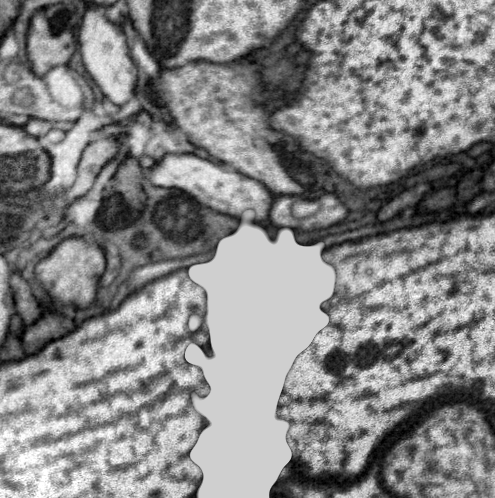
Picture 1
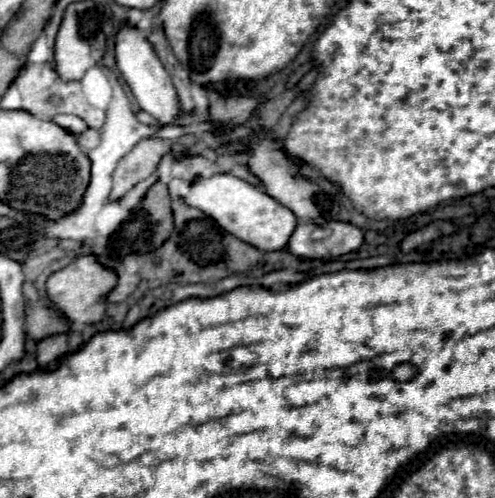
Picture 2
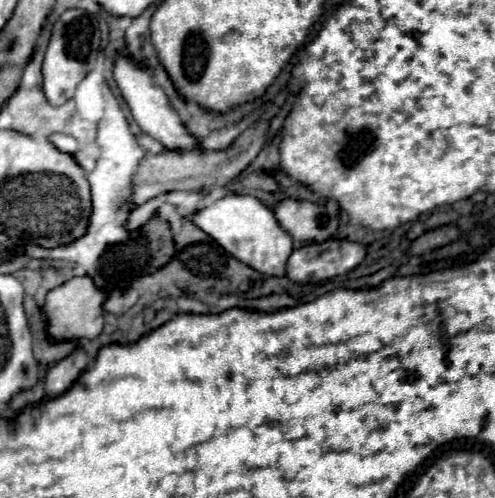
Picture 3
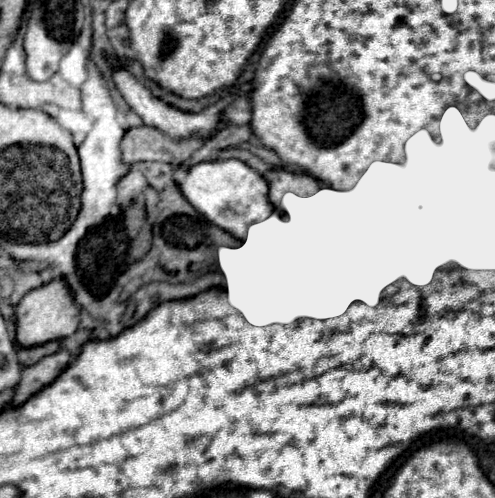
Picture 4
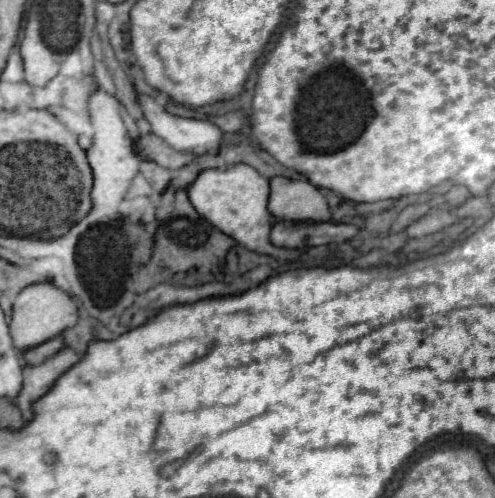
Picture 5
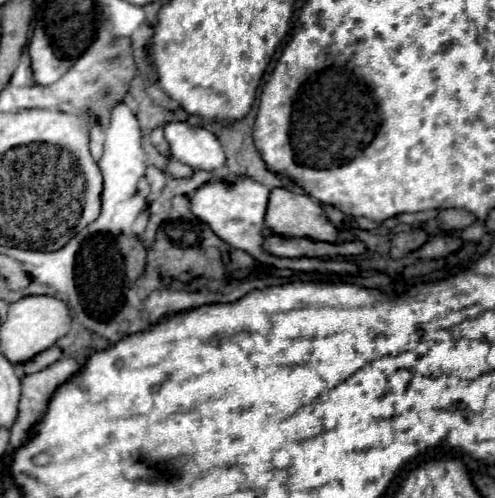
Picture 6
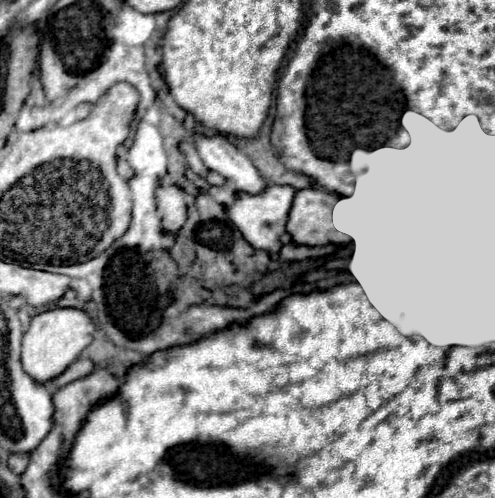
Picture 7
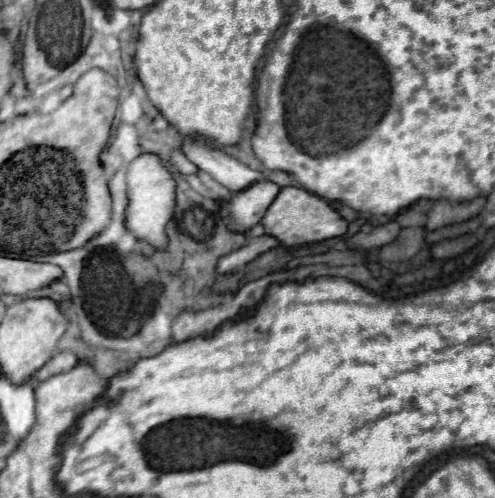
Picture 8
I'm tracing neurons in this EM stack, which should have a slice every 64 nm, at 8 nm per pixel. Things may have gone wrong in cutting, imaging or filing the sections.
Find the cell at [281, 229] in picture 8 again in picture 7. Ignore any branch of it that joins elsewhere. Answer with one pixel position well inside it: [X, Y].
[317, 219]

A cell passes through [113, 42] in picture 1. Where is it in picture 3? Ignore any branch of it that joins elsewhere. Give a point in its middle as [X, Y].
[151, 110]

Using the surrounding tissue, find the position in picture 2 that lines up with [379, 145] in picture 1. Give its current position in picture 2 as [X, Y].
[398, 171]

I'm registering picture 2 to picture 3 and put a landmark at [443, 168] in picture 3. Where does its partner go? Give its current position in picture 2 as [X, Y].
[451, 168]

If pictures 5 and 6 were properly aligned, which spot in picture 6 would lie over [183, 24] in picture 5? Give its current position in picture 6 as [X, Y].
[204, 27]

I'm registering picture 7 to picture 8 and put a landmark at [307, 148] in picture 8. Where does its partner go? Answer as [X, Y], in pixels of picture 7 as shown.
[327, 150]

